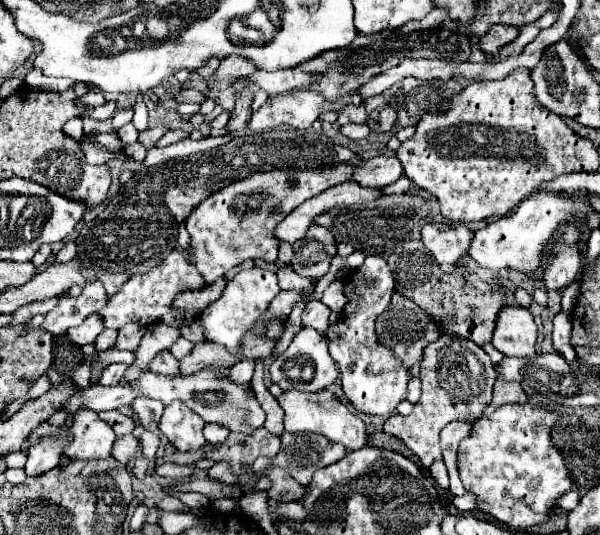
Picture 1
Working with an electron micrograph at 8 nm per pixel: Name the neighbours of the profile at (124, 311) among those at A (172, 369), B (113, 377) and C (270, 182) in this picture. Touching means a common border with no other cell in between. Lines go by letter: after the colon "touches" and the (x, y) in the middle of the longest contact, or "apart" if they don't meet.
A: apart
B: apart
C: touches (199, 273)

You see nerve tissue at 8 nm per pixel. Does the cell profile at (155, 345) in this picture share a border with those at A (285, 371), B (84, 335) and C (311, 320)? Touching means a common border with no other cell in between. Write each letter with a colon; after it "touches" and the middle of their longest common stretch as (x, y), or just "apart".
A: apart
B: apart
C: apart

